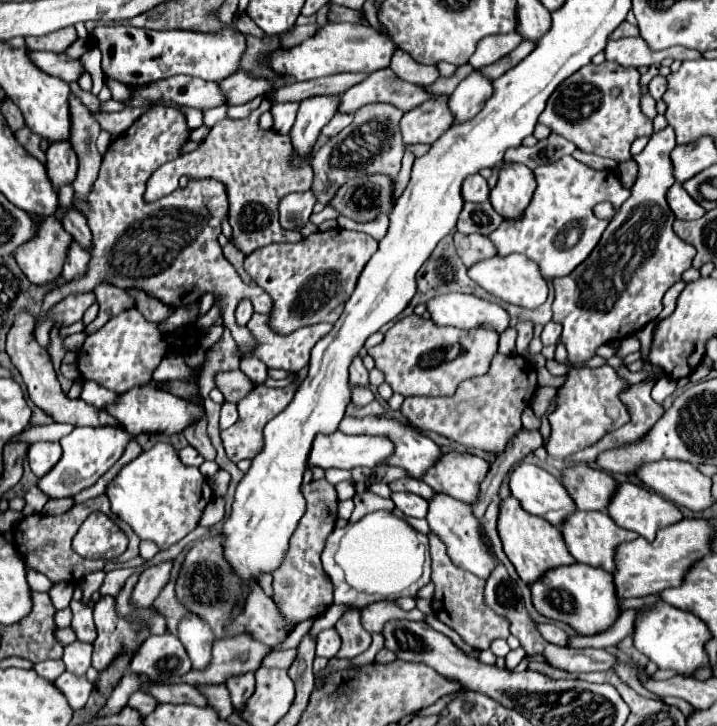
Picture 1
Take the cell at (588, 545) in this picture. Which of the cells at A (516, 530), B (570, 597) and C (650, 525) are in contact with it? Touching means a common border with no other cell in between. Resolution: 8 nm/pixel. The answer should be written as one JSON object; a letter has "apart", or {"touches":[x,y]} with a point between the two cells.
{"A":{"touches":[566,545]},"B":{"touches":[594,566]},"C":{"touches":[621,526]}}

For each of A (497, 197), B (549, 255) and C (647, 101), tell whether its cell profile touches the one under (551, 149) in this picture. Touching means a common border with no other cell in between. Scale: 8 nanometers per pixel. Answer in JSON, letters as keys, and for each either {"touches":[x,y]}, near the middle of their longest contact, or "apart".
{"A":{"touches":[519,162]},"B":{"touches":[552,162]},"C":"apart"}

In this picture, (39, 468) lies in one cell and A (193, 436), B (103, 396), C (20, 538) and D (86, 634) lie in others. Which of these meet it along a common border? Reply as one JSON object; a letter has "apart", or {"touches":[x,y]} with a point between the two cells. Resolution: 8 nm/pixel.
{"A":"apart","B":"apart","C":"apart","D":"apart"}

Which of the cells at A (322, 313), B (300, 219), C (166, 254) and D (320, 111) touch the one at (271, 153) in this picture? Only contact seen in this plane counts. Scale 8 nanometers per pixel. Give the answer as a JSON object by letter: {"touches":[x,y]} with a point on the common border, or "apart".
{"A":{"touches":[273,243]},"B":{"touches":[279,212]},"C":{"touches":[150,177]},"D":{"touches":[291,153]}}

